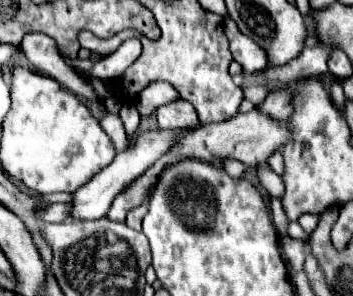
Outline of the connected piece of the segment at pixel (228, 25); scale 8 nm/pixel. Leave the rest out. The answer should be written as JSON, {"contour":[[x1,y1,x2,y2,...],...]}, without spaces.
{"contour":[[225,16,225,36,231,42,233,58,243,66,243,74,253,74,265,68,269,56,265,56,265,50,257,48,257,44,253,44,253,40,249,40,249,36,245,36,237,24,233,24,231,16]]}

